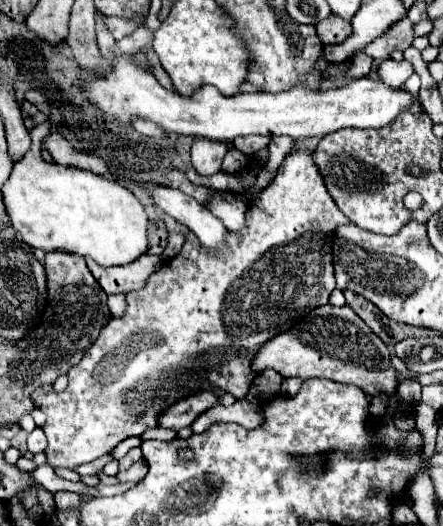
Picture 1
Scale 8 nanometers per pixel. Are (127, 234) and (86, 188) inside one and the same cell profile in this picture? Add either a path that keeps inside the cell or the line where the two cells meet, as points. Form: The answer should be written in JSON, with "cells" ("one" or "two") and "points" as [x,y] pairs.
{"cells":"one","points":[[115,209]]}

